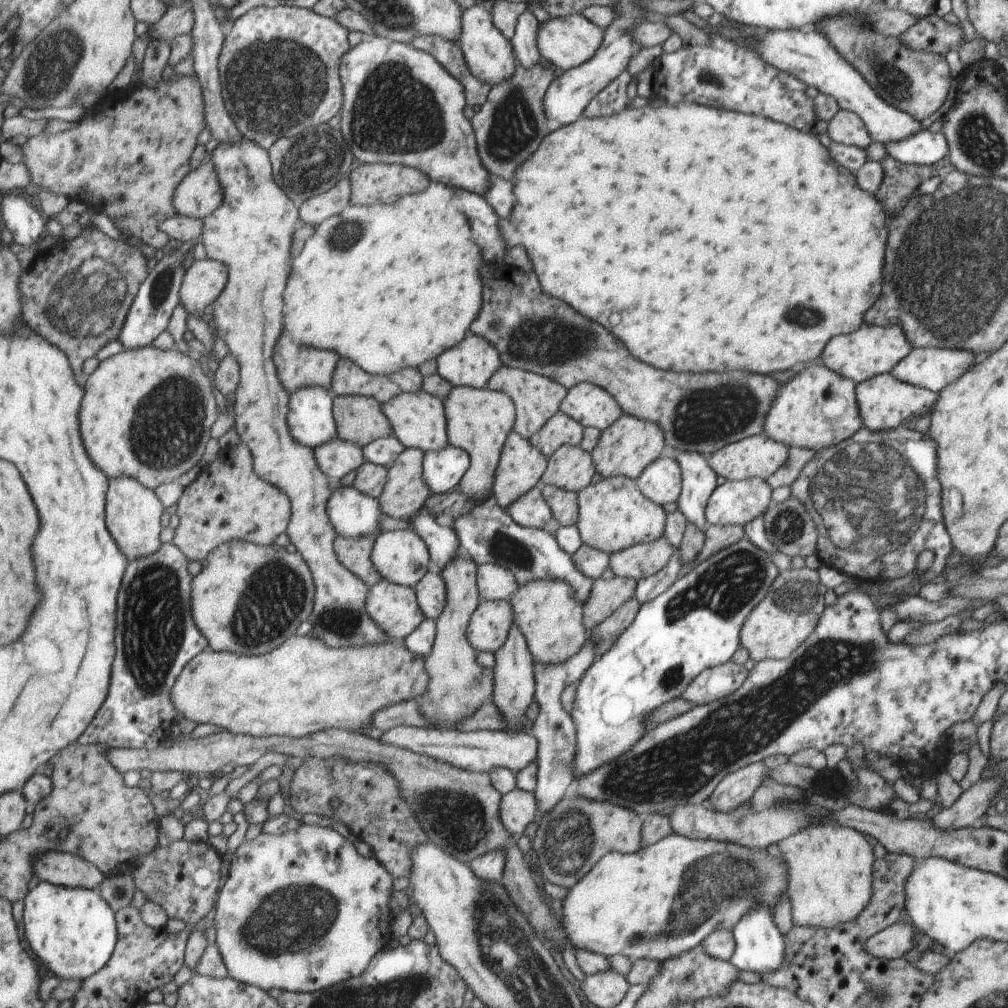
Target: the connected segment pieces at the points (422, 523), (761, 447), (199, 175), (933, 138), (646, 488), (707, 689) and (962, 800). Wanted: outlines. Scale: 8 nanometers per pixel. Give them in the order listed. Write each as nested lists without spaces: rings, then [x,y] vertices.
[[[421,508],[407,522],[408,528],[428,545],[435,570],[441,570],[447,561],[461,553],[454,530],[449,526],[436,524],[426,508]]]
[[[765,434],[750,436],[737,442],[728,444],[710,455],[709,464],[717,476],[725,481],[740,481],[743,479],[758,478],[767,482],[788,457],[788,447],[778,443]]]
[[[213,160],[193,169],[176,188],[174,213],[203,220],[224,203],[224,185],[221,184]]]
[[[927,129],[884,147],[891,158],[912,165],[932,165],[948,156],[947,141],[943,133],[933,133]]]
[[[657,458],[635,478],[636,487],[655,504],[676,502],[683,486],[679,464],[675,459]]]
[[[729,660],[727,663],[701,671],[679,697],[691,705],[712,703],[724,696],[731,695],[743,686],[748,670]]]
[[[1002,776],[979,779],[949,805],[941,809],[931,820],[940,829],[960,829],[978,824],[980,818],[990,812],[989,802],[1001,788]]]

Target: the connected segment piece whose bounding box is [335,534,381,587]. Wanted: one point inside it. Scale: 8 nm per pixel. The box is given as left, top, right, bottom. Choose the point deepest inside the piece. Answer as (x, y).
(355, 554)

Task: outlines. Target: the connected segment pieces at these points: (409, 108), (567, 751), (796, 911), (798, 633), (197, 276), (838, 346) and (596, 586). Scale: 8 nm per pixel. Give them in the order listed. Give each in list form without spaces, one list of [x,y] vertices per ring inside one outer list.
[[[377,35],[365,37],[356,47],[343,55],[340,64],[340,77],[344,84],[345,98],[345,106],[342,108],[340,116],[340,128],[356,156],[356,163],[397,163],[411,168],[418,168],[419,171],[426,172],[429,175],[429,180],[434,180],[435,183],[441,183],[450,188],[463,189],[482,197],[488,191],[491,175],[481,164],[480,157],[475,150],[473,130],[469,126],[469,122],[465,120],[465,116],[463,116],[463,106],[466,103],[463,102],[463,85],[429,53],[424,53],[411,44],[398,43],[385,37],[378,37]]]
[[[589,637],[588,643],[585,643],[584,647],[581,647],[571,658],[565,659],[563,663],[536,664],[536,699],[534,701],[538,706],[538,714],[527,733],[536,740],[537,772],[533,792],[540,806],[540,812],[537,809],[537,817],[546,817],[553,805],[561,800],[565,788],[575,780],[570,768],[576,739],[575,727],[571,717],[559,703],[559,694],[566,686],[578,682],[587,667],[594,661],[595,656],[596,646]]]
[[[811,823],[781,839],[773,848],[784,860],[789,860],[789,872],[793,872],[793,884],[789,884],[789,892],[786,892],[793,925],[829,928],[837,923],[847,923],[867,904],[871,894],[873,854],[864,833],[833,823]]]
[[[802,567],[799,569],[788,568],[785,572],[777,574],[772,580],[769,594],[765,595],[747,615],[739,629],[740,646],[748,652],[748,657],[755,662],[763,659],[785,659],[802,640],[805,640],[814,629],[819,615],[823,614],[826,588],[819,583],[815,569]]]
[[[195,259],[187,269],[180,290],[180,302],[188,314],[205,315],[228,286],[230,270],[224,262]]]
[[[863,325],[855,332],[846,335],[837,335],[828,340],[827,346],[821,351],[820,361],[829,370],[835,371],[842,377],[863,383],[867,379],[881,373],[889,373],[892,368],[911,351],[913,346],[904,335],[900,326],[883,327],[877,325]]]
[[[599,577],[593,580],[593,586],[591,588],[591,594],[589,594],[589,600],[584,604],[584,627],[590,631],[598,624],[604,622],[608,616],[613,614],[613,611],[624,603],[627,599],[633,598],[635,595],[636,580],[631,577],[611,577],[610,579],[603,579]]]

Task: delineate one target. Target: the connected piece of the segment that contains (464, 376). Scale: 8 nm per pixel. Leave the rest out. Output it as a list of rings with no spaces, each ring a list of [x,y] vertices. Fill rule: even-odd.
[[[471,329],[459,343],[448,348],[443,354],[436,356],[436,373],[454,386],[468,386],[473,388],[485,387],[488,380],[503,364],[499,350],[484,337],[474,335]]]

